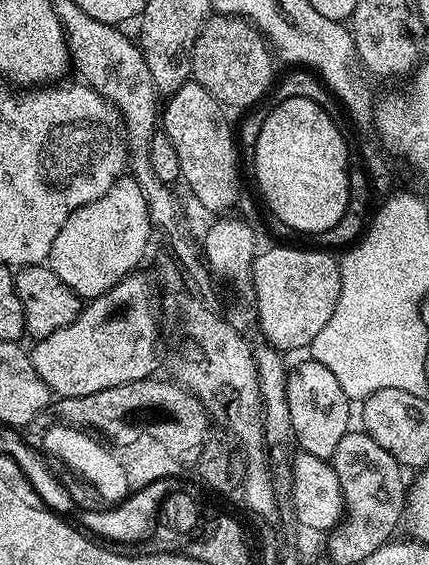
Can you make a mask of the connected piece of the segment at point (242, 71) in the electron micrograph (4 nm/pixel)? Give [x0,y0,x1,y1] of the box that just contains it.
[190,16,276,109]

